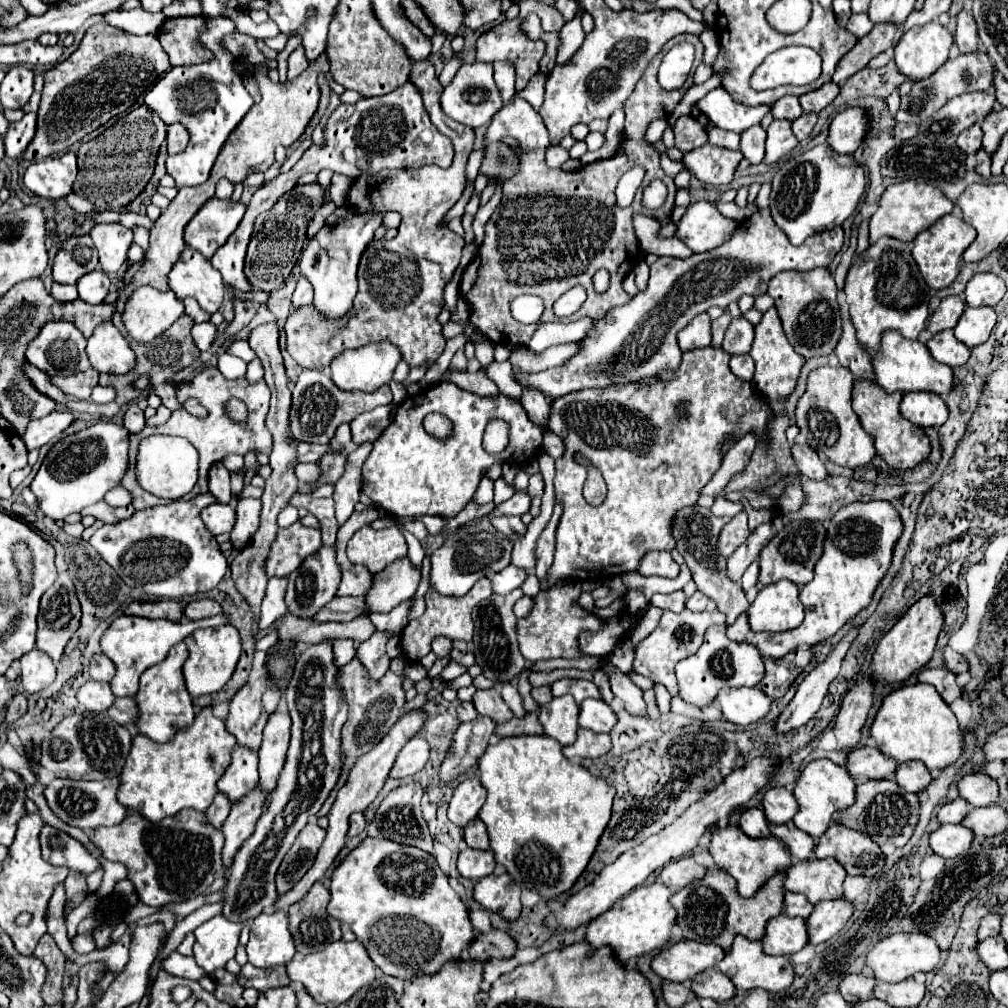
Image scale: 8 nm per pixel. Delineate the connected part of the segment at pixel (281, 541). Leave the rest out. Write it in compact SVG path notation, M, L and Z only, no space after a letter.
M296 521L294 525L290 525L288 529L280 529L278 537L272 545L270 557L266 561L266 573L268 577L286 577L290 575L294 569L298 569L298 565L314 551L318 551L322 547L322 539L320 539L320 529L314 527L304 527L300 521Z

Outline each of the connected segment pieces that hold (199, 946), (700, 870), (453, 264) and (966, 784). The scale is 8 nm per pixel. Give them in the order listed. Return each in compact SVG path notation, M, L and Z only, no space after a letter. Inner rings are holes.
M216 915L202 923L194 935L194 961L208 974L225 968L226 961L234 957L242 923L232 923L224 915Z
M682 857L678 861L670 861L664 865L664 869L658 873L656 881L666 885L672 891L682 889L684 885L688 885L694 877L704 877L706 867L698 865L692 857Z
M428 59L414 61L410 83L414 83L414 87L422 93L422 101L432 123L440 133L452 139L456 151L454 163L448 169L382 169L382 173L354 179L346 195L346 205L357 215L396 211L402 215L402 221L394 241L372 241L362 255L358 267L356 305L352 305L346 317L340 317L338 321L306 319L306 307L294 309L286 317L286 349L290 357L304 369L322 371L346 349L356 349L376 341L388 341L396 345L402 353L402 359L410 367L436 363L444 351L446 339L436 317L444 309L442 291L452 279L464 247L464 239L444 225L444 217L466 187L466 163L476 135L472 129L466 129L466 125L458 125L454 119L442 113L442 85L434 73L434 65Z
M968 773L958 781L960 797L972 807L986 807L998 801L998 783L984 773Z

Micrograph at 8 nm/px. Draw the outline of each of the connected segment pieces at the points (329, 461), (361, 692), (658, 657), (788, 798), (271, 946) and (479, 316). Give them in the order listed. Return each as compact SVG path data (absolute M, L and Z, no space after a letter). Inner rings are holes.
M336 449L334 453L322 455L322 459L318 461L318 467L320 467L320 473L322 473L322 481L316 481L314 485L300 485L298 493L308 495L308 493L312 493L314 489L318 489L318 487L322 487L326 483L334 485L346 471L346 457L348 457L346 449Z
M352 659L348 665L344 665L340 669L342 691L344 691L344 697L348 701L348 721L342 727L342 749L346 751L346 761L344 761L338 785L332 789L330 797L326 799L326 803L322 805L322 809L318 811L318 817L320 815L328 815L330 807L332 807L332 803L336 799L336 793L344 785L346 775L352 769L354 761L358 761L358 757L362 757L364 753L368 753L370 749L374 749L374 745L388 733L388 729L394 725L394 721L398 721L400 711L402 711L402 707L406 703L404 691L402 691L402 681L404 681L404 677L388 671L378 683L374 683L362 671L362 665L360 665L358 659Z
M684 609L682 613L664 611L658 627L636 645L634 673L650 679L652 683L664 685L668 689L668 693L672 697L676 697L678 695L678 681L674 675L674 665L698 651L698 647L702 645L702 637L710 625L724 625L724 623L726 623L726 617L718 609L700 611L700 613L692 613L688 609Z
M768 787L762 797L762 809L770 823L782 825L794 817L798 811L798 803L790 791L784 787Z
M274 909L272 913L262 913L250 923L250 941L246 945L248 961L254 967L278 967L286 965L296 949L292 935L288 931L288 917L284 911Z
M682 33L678 37L672 37L664 47L662 53L650 61L646 67L646 73L642 73L638 87L634 93L628 97L624 111L626 111L626 121L624 121L624 133L622 133L622 143L618 147L618 153L608 159L608 161L596 161L584 165L580 173L564 173L562 169L548 169L544 163L544 151L542 149L532 149L520 155L520 169L518 173L502 183L504 195L500 205L496 207L494 215L486 223L486 235L482 245L478 247L476 257L472 263L466 267L460 283L460 295L470 303L472 313L468 319L468 325L476 329L480 335L484 335L492 343L508 345L508 347L520 347L530 341L530 337L536 331L536 325L522 325L514 321L510 315L510 303L522 295L538 295L544 301L544 313L542 321L560 321L560 323L570 323L578 321L582 317L604 317L612 307L624 305L630 301L630 295L622 289L622 279L626 273L634 267L636 255L638 255L638 239L632 227L632 215L634 213L644 213L660 221L662 225L668 223L670 211L674 207L674 195L676 187L672 177L668 177L662 167L660 167L660 155L658 151L646 143L646 127L650 121L656 119L656 107L662 107L660 111L666 113L664 103L678 103L682 95L688 91L688 87L694 85L693 75L704 55L704 45L696 35ZM678 41L690 41L696 47L696 59L694 59L688 81L682 89L678 91L664 91L658 85L656 73L662 57L670 47L674 47ZM642 107L654 107L654 109L642 109ZM634 165L646 167L646 177L634 197L634 203L626 209L616 207L614 201L614 189L618 179L622 177L624 171L628 171ZM660 179L668 187L668 195L662 207L658 211L642 209L642 191L644 187ZM538 217L542 217L542 225L546 229L546 235L538 233ZM598 269L606 269L610 273L610 285L604 293L592 293L592 277ZM574 285L584 285L588 291L586 303L570 317L556 317L552 311L554 301L566 293Z

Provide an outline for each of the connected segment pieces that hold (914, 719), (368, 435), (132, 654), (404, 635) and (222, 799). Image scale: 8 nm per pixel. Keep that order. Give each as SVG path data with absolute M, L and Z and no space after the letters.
M926 683L902 685L886 695L872 721L870 737L878 743L878 749L884 755L896 759L898 763L918 759L928 769L944 769L962 753L962 737L958 735L954 713L936 689Z
M386 405L386 407L378 407L370 413L362 413L358 415L352 423L352 441L356 445L364 443L364 441L374 441L380 437L380 433L390 425L392 421L392 409L396 409L396 405Z
M224 612L207 619L195 621L184 619L180 623L170 623L168 619L144 619L144 617L132 617L132 615L116 617L112 625L104 631L102 641L100 641L102 653L116 665L116 675L110 681L112 693L116 697L136 697L140 675L148 667L160 663L178 641L186 639L196 629L216 627L226 623L228 623L228 616Z
M482 577L472 589L470 593L466 593L466 597L440 597L440 593L436 589L428 589L428 593L424 595L426 601L426 611L422 617L410 621L404 631L400 633L400 641L402 641L402 651L404 657L410 661L418 661L420 657L424 657L426 653L430 653L430 645L432 639L436 637L448 637L448 639L462 639L462 641L472 641L472 623L470 623L470 613L472 609L482 601L488 599L492 595L492 585L490 579Z
M218 793L216 797L214 797L214 801L212 801L212 805L208 807L208 811L206 811L206 815L208 815L208 821L214 825L214 827L222 827L222 823L224 823L224 819L228 817L228 813L230 813L230 799L224 795L224 793Z

